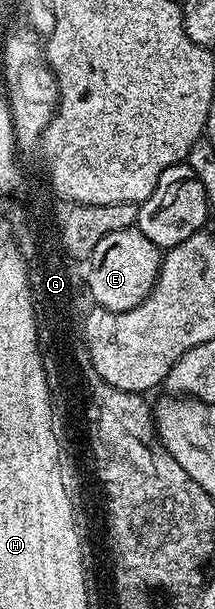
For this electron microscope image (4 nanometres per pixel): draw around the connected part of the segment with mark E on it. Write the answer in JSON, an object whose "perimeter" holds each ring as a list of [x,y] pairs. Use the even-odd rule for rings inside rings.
{"perimeter":[[[136,228],[108,232],[108,236],[92,248],[92,256],[84,270],[93,305],[117,314],[136,308],[154,291],[154,281],[158,279],[158,269],[162,267],[162,256],[163,251]]]}

